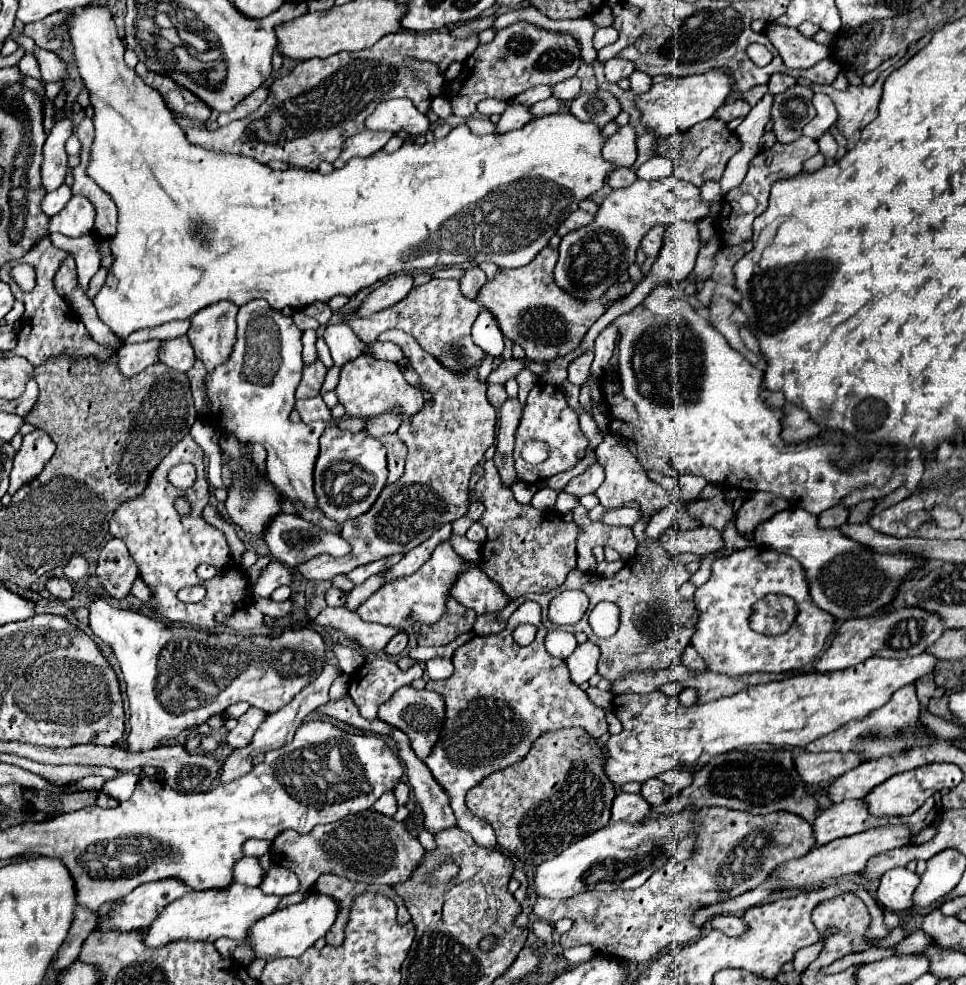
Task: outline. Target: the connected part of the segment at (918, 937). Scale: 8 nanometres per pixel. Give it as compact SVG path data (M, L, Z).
M913 931L911 935L907 935L907 939L903 939L897 947L897 955L907 955L907 953L923 953L925 949L929 949L933 945L933 937L929 937L925 931Z

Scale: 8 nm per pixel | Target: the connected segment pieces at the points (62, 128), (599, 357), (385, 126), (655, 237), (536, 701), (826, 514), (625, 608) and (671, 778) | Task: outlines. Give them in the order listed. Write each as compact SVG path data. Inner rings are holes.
M71 117L55 121L51 133L47 135L47 141L43 145L43 165L41 165L43 187L47 191L53 191L65 183L65 175L69 171L65 141L71 135L73 135L73 119Z
M607 325L599 337L595 339L595 347L593 347L593 353L595 353L595 359L593 359L593 365L591 365L591 371L601 377L601 371L609 365L609 359L613 355L613 349L615 349L615 339L617 339L617 327Z
M389 99L377 105L365 121L365 127L371 131L405 131L409 135L421 135L429 131L431 123L427 115L417 111L409 99Z
M657 225L657 227L653 227L653 229L643 237L641 249L643 249L643 253L645 253L647 257L657 257L657 255L659 255L659 251L661 251L661 247L663 247L665 231L667 231L667 227Z
M525 601L511 615L509 627L501 631L501 635L473 637L453 653L455 673L449 679L427 681L427 689L445 697L447 719L441 739L433 755L425 759L425 765L439 785L449 791L457 827L487 849L497 849L497 837L489 823L475 819L465 807L465 795L471 787L481 783L487 775L521 761L531 743L545 731L583 727L595 739L609 731L607 711L597 707L579 685L571 683L567 663L547 653L545 635L547 629L541 625L541 607L533 601ZM521 623L537 627L537 637L527 647L517 645L511 637L513 629Z
M841 505L831 507L831 509L823 511L821 515L817 515L817 525L819 527L833 529L833 527L841 527L845 521L847 521L847 507L841 507Z
M637 523L637 527L633 527L633 535L639 541L639 547L647 547L647 553L649 553L647 557L643 557L643 553L637 549L637 555L615 577L611 577L611 579L595 577L593 585L591 585L591 573L581 573L581 571L573 569L569 573L569 579L561 585L561 589L581 589L583 593L587 593L589 611L601 601L613 601L619 607L621 625L619 625L617 633L609 639L601 639L601 637L593 635L593 631L587 623L589 611L583 615L583 619L577 625L565 627L571 633L585 631L589 641L593 641L595 645L601 647L599 675L609 681L617 681L633 671L659 671L659 669L679 663L681 655L683 655L685 647L689 645L689 639L695 631L695 623L697 623L697 609L689 607L691 617L687 619L687 635L685 637L673 635L677 631L677 619L671 613L667 613L665 601L659 597L659 589L657 589L657 599L655 599L655 581L659 581L659 575L667 567L667 563L671 563L671 557L665 555L665 551L661 551L659 539L645 543L645 525L647 523ZM655 601L657 601L657 611L655 611Z
M665 771L663 775L659 775L659 779L667 785L673 785L675 789L685 789L691 783L691 773L689 771Z

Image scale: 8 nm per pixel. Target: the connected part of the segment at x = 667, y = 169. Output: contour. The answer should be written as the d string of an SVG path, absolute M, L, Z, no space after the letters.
M655 155L637 169L637 175L639 175L639 179L669 177L669 175L673 175L673 163L671 163L671 159L663 157L663 155Z

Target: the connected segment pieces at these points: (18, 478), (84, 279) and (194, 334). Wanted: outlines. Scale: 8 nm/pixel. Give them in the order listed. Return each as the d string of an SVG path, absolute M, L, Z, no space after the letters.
M35 429L33 433L25 435L21 449L13 457L13 469L9 475L9 493L13 495L23 483L33 479L33 475L41 471L43 463L51 459L53 451L55 443L45 431Z
M51 235L51 243L57 249L69 251L74 257L78 273L78 283L83 293L87 295L89 281L99 271L99 253L95 249L95 239L91 235L83 235L79 239L71 239L65 235Z
M231 301L213 303L191 317L187 337L195 349L195 357L203 361L207 371L229 357L235 339L235 315L239 307Z

